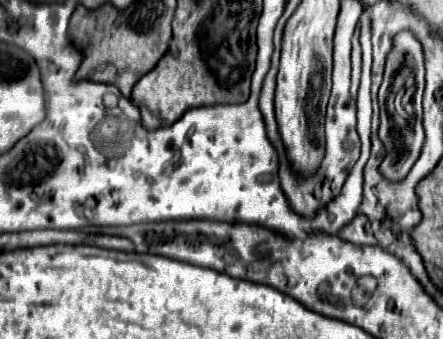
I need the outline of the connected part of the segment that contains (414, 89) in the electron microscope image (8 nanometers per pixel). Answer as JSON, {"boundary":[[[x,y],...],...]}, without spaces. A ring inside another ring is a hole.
{"boundary":[[[400,32],[394,38],[394,50],[388,54],[384,82],[380,86],[380,128],[378,138],[386,148],[386,156],[380,164],[380,174],[384,180],[396,184],[402,182],[412,170],[414,162],[420,156],[424,144],[424,128],[422,128],[422,92],[424,92],[424,58],[422,46],[410,32]],[[392,60],[396,68],[392,68]]]}

